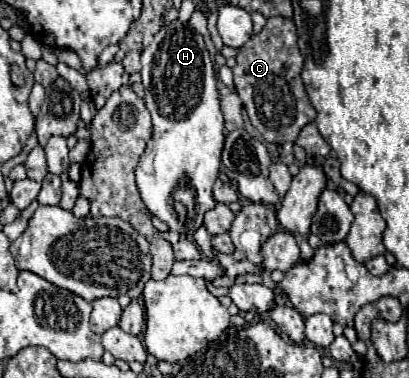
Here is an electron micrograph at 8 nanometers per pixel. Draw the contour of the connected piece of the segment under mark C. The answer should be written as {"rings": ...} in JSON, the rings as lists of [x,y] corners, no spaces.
{"rings":[[[270,17],[264,29],[250,37],[246,45],[238,49],[236,67],[234,67],[234,85],[240,95],[244,109],[252,125],[262,133],[268,143],[288,143],[296,141],[300,129],[306,123],[312,123],[316,117],[314,107],[310,105],[302,79],[302,55],[296,43],[296,27],[292,19]]]}

